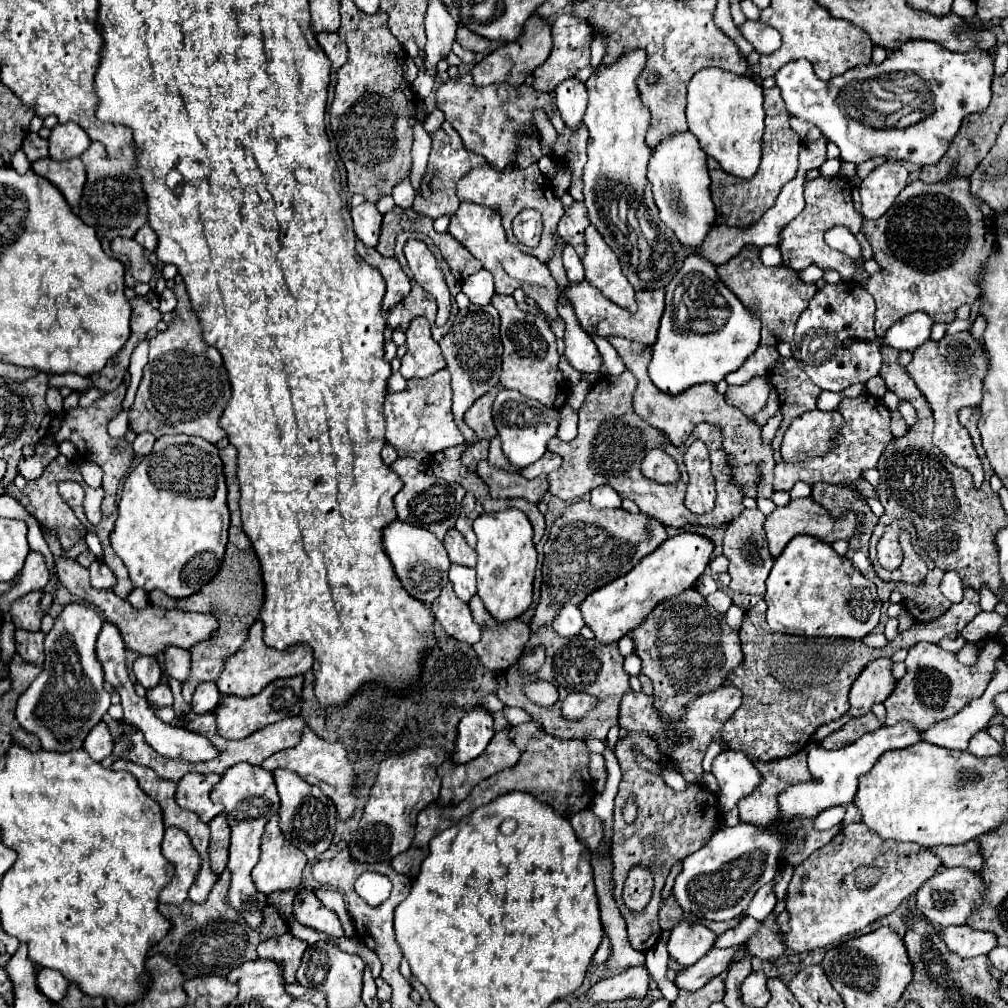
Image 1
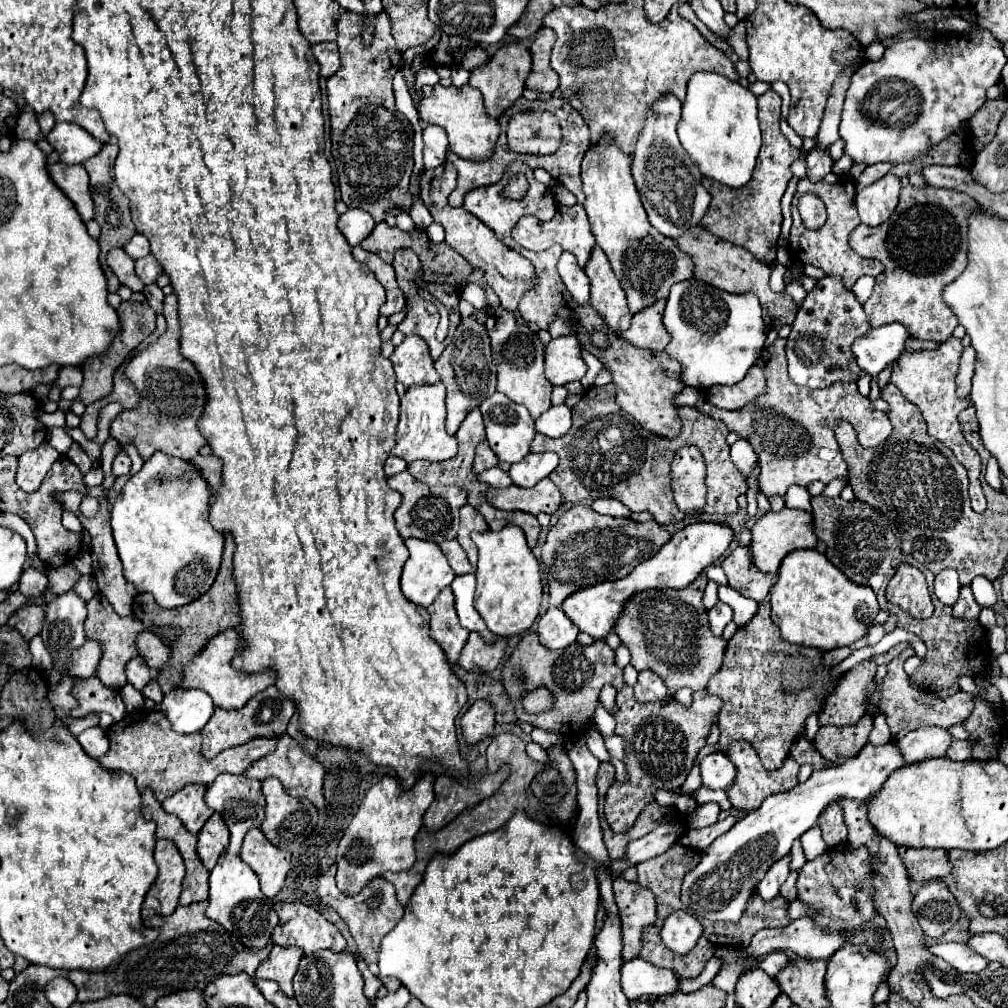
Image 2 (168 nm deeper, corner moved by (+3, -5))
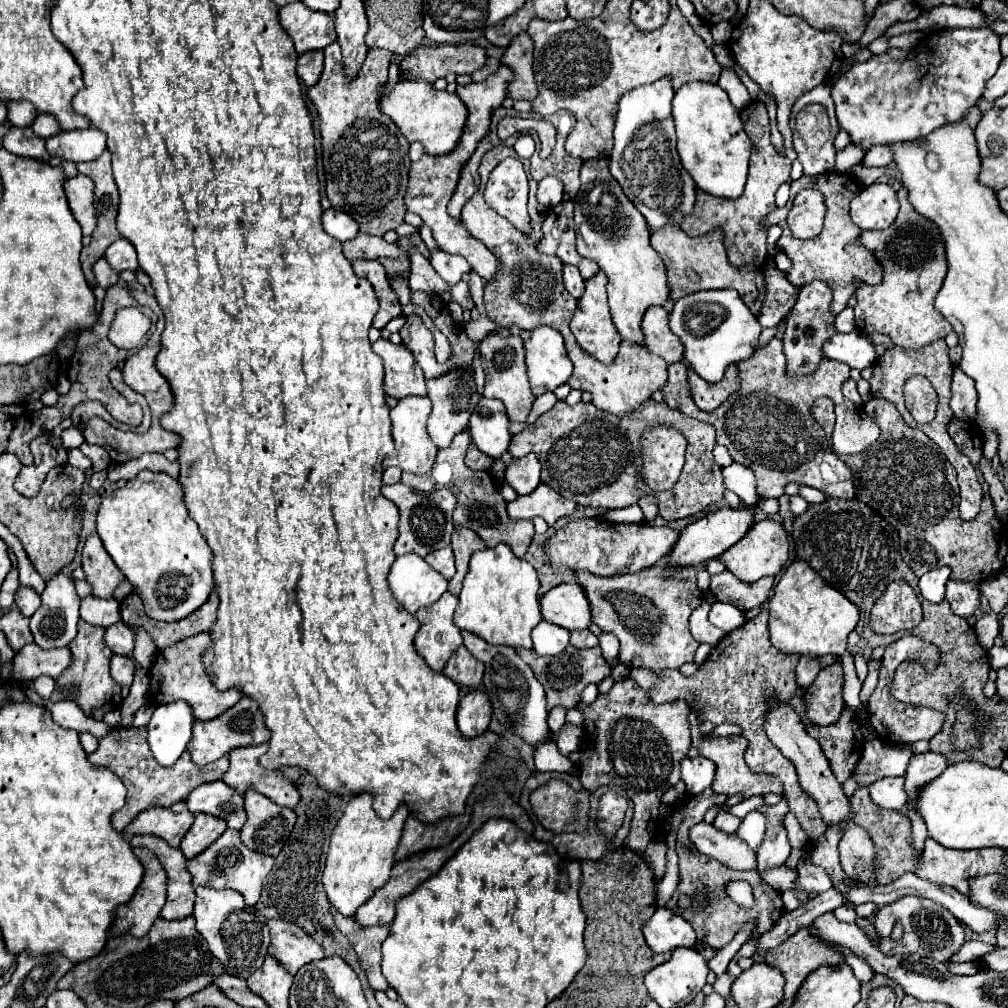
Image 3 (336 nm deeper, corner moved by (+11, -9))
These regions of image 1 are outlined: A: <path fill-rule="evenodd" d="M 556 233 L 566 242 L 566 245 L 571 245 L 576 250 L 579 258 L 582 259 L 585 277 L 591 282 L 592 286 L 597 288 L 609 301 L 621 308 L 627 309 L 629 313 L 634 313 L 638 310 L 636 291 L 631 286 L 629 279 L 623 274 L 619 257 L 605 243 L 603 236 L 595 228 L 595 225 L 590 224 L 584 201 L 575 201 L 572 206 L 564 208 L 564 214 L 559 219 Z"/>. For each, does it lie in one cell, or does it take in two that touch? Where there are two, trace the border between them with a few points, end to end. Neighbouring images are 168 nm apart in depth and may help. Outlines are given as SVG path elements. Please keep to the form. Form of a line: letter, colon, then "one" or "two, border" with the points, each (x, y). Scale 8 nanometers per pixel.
A: two, border (589, 223), (583, 231), (585, 252), (581, 258)

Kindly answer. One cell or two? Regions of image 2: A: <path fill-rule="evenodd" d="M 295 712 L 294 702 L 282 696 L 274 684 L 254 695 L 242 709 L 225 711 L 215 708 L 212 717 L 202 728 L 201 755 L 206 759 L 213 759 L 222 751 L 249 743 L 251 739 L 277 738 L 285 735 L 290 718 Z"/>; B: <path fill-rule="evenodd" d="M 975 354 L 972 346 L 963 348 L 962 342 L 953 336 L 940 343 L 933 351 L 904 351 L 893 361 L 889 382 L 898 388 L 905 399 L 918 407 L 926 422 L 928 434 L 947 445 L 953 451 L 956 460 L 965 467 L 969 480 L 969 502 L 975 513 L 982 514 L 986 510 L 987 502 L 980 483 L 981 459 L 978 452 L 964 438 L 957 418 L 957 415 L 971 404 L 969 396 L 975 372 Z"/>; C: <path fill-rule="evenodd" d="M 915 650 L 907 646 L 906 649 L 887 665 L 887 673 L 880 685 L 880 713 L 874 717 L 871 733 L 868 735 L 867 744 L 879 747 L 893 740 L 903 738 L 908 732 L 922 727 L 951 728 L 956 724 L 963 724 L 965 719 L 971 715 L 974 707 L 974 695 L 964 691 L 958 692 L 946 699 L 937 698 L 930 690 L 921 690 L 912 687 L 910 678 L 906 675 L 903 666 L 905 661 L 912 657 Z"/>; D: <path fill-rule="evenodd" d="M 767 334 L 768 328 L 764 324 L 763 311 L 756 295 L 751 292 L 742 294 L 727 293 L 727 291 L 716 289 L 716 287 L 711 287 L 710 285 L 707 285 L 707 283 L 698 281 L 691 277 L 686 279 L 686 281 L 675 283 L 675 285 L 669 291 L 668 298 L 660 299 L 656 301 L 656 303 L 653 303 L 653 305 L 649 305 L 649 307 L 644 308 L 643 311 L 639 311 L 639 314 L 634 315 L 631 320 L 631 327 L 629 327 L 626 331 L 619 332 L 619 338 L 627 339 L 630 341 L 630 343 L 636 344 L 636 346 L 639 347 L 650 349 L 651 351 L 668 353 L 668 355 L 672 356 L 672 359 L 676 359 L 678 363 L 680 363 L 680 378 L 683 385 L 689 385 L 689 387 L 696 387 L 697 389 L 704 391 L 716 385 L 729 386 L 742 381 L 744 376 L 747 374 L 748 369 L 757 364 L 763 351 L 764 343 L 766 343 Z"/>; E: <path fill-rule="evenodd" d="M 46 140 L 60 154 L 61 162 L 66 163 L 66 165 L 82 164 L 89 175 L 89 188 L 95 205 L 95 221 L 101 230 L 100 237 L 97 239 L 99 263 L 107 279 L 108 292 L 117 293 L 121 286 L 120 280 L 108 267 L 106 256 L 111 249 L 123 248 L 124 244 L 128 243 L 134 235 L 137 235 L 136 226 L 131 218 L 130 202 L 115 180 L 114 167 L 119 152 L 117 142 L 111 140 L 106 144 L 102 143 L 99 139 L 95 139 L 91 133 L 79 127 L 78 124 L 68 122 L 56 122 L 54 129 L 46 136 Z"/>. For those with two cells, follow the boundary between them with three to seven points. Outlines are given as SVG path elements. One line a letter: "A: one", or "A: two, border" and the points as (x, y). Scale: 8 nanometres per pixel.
A: one
B: two, border (963, 348), (959, 356), (958, 370), (954, 381), (957, 395), (962, 399), (968, 398)
C: two, border (880, 710), (885, 717), (892, 740)
D: two, border (667, 298), (662, 313), (662, 321), (671, 338), (665, 346), (665, 351)
E: two, border (104, 143), (98, 152), (80, 163)

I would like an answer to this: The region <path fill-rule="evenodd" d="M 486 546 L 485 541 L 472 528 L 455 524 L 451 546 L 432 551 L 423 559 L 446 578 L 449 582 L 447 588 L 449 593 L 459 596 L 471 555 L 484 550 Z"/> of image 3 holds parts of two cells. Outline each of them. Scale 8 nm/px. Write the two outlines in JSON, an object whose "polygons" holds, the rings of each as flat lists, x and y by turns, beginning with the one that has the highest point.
{"polygons":[[[455,524,451,536,451,546,455,555,456,572,449,581,447,590,452,595,459,596,471,555,476,551,484,550,487,545,472,528]],[[446,546,442,549,437,549,437,551,432,551,432,553,426,555,423,559,425,559,433,569,439,571,448,582,454,577,456,568,452,546]]]}

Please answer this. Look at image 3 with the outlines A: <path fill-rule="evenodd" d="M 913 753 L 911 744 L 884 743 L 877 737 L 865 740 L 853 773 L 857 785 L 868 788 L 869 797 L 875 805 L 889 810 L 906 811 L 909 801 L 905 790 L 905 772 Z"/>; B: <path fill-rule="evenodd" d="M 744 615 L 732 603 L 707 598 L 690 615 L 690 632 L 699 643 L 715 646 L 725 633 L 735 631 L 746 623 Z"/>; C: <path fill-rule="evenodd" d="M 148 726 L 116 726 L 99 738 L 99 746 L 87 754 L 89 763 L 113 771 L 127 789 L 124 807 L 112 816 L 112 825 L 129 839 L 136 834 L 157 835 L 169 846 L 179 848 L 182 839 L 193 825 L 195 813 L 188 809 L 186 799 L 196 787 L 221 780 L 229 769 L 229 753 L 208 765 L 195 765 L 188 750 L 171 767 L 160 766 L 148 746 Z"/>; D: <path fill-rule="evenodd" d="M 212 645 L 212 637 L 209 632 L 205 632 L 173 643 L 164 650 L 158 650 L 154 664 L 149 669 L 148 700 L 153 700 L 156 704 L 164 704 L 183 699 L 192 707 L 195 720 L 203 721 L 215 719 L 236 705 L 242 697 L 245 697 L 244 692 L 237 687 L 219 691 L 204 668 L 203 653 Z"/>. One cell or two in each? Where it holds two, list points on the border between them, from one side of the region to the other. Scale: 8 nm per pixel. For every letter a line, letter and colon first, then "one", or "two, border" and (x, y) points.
A: two, border (904, 776), (884, 776), (876, 779), (866, 787)
B: two, border (711, 601), (708, 619), (725, 632)
C: two, border (184, 800), (173, 802), (169, 806), (145, 808), (123, 829), (122, 833)
D: one

